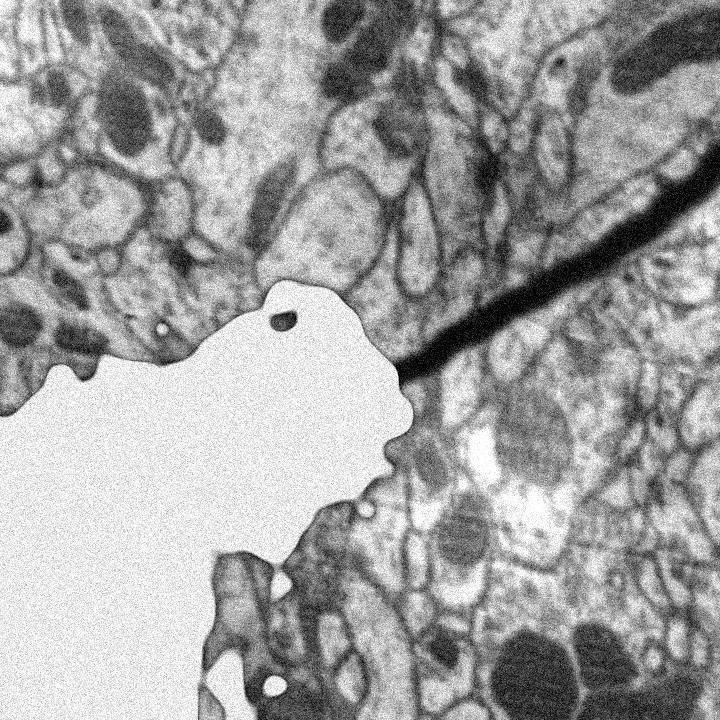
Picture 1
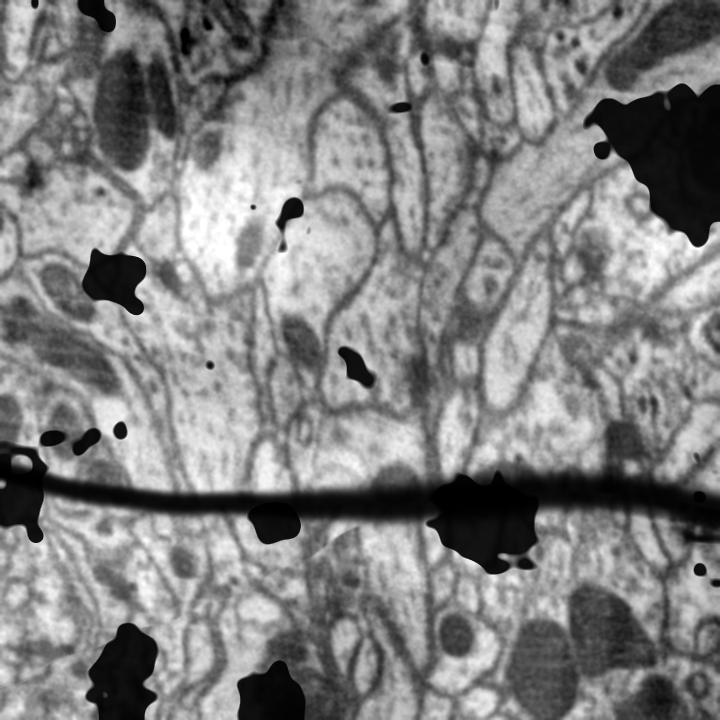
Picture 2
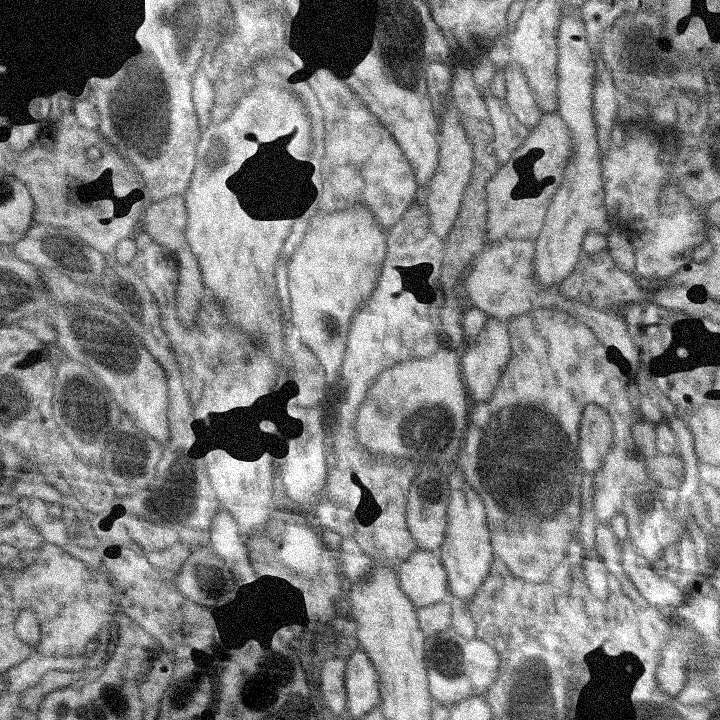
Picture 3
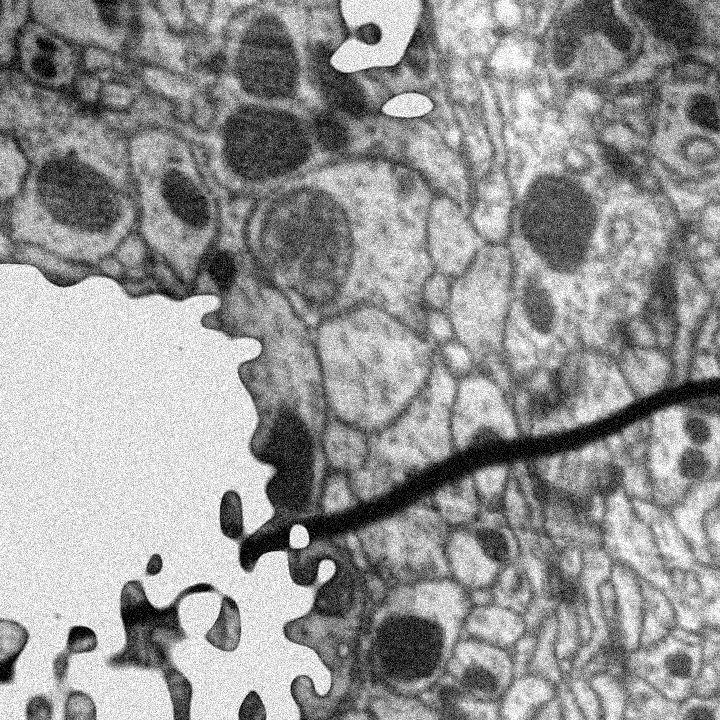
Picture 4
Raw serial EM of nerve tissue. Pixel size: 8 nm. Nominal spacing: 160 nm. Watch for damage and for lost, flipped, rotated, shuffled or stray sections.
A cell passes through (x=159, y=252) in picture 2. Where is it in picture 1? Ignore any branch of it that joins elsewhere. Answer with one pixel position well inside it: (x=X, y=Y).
(x=172, y=221)

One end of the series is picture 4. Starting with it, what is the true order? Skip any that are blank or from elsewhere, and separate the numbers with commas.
4, 3, 2, 1

